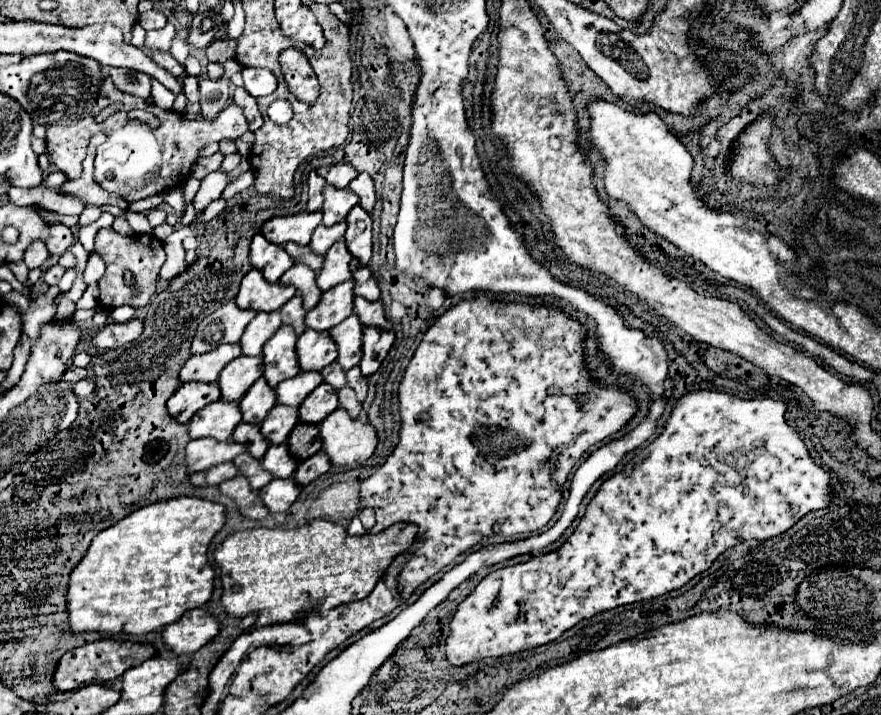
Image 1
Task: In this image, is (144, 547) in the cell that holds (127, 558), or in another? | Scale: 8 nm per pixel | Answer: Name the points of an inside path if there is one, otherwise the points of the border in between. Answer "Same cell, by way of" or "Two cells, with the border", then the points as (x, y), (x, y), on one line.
Same cell, by way of (136, 541)

